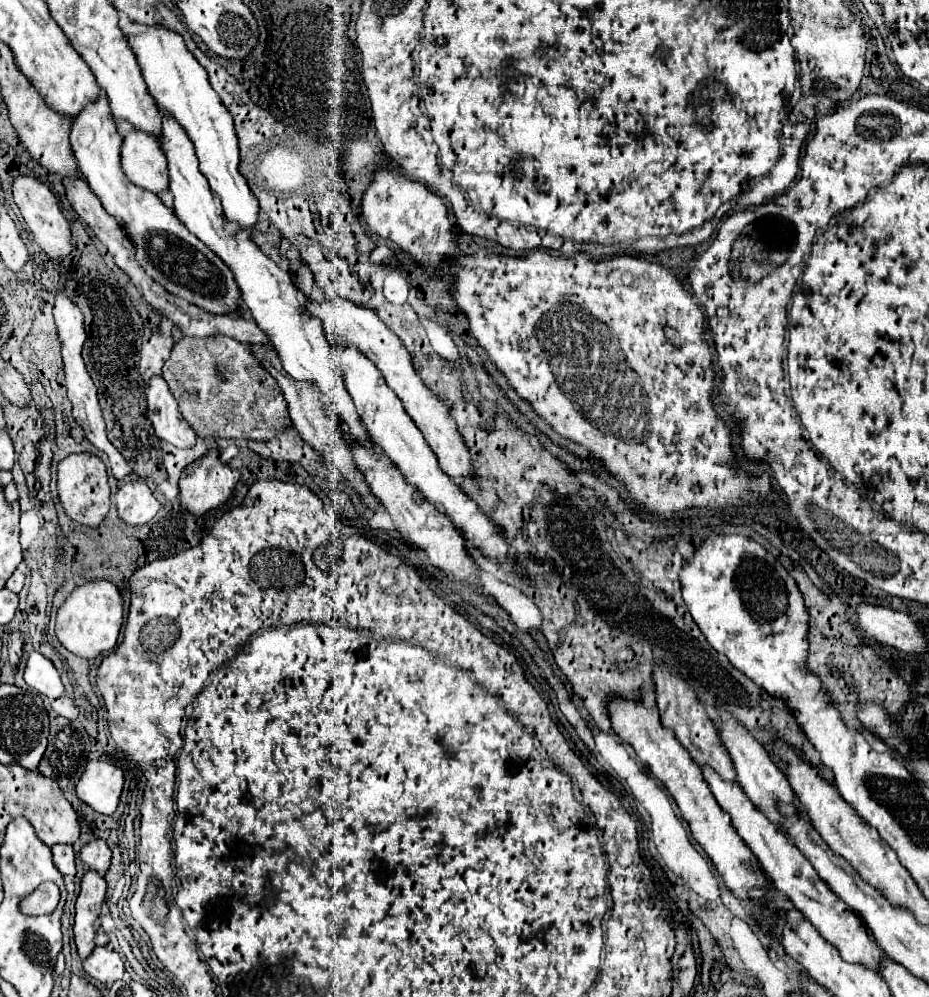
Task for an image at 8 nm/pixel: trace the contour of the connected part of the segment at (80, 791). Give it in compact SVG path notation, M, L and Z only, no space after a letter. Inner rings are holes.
M90 761L76 783L76 795L96 813L112 815L118 807L122 785L122 769L104 761Z

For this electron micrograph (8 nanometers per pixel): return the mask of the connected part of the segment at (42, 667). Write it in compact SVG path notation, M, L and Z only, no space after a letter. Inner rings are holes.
M32 651L28 655L24 681L28 683L30 689L34 689L36 693L40 693L48 699L56 699L56 697L64 695L64 685L60 681L56 667L52 665L52 661L48 661L38 651Z

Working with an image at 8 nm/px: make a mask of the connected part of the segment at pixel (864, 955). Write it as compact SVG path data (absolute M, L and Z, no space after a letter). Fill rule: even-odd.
M708 765L702 767L702 775L704 775L704 781L708 783L710 791L714 793L718 805L732 817L732 827L736 827L736 833L744 839L744 843L756 855L762 871L770 877L774 887L778 891L782 891L806 919L810 919L810 923L820 931L820 935L824 935L824 939L828 939L828 943L836 943L836 947L844 959L856 961L856 963L866 963L866 967L878 969L878 963L884 953L872 939L872 933L864 927L864 923L860 921L860 917L856 913L848 911L844 907L844 903L840 903L840 899L836 899L836 895L832 895L832 891L828 891L826 883L816 875L816 871L808 863L808 859L804 859L804 855L788 841L788 837L780 831L780 827L776 827L776 823L772 823L762 811L756 809L756 805L748 799L748 795L742 791L742 787L736 781L722 779Z

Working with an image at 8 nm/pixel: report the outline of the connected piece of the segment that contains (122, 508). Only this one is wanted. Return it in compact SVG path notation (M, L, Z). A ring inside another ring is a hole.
M142 481L122 485L114 497L114 503L120 519L128 525L146 525L160 509L160 503L152 495L150 487Z

